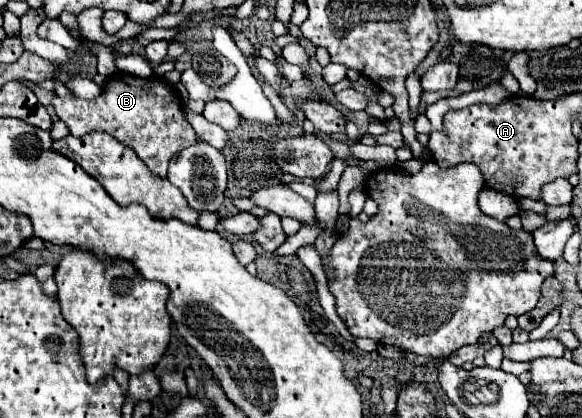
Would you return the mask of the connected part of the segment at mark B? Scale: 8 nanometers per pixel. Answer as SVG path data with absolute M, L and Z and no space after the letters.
M124 72L108 76L102 96L96 100L64 100L58 96L52 100L58 118L70 128L72 136L102 130L114 136L118 142L124 142L124 146L132 148L136 156L160 178L166 178L170 158L196 142L196 132L186 122L180 102L182 100L178 98L176 90L164 78L152 76L144 80Z

